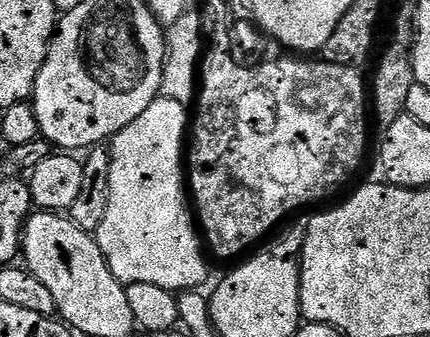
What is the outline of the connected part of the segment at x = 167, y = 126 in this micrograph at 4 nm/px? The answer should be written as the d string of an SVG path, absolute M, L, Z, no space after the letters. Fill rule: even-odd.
M160 98L147 107L145 114L141 114L141 118L129 122L129 126L125 126L125 130L121 130L110 141L111 165L109 166L109 190L107 191L105 218L101 218L101 226L93 235L101 246L101 254L105 254L105 262L109 262L109 270L113 270L115 277L125 286L137 282L149 282L149 286L161 286L165 290L178 294L198 289L203 286L199 284L203 284L207 280L207 260L203 257L204 249L201 247L201 236L193 223L193 212L189 207L188 197L185 195L185 137L188 132L189 112L184 104Z

